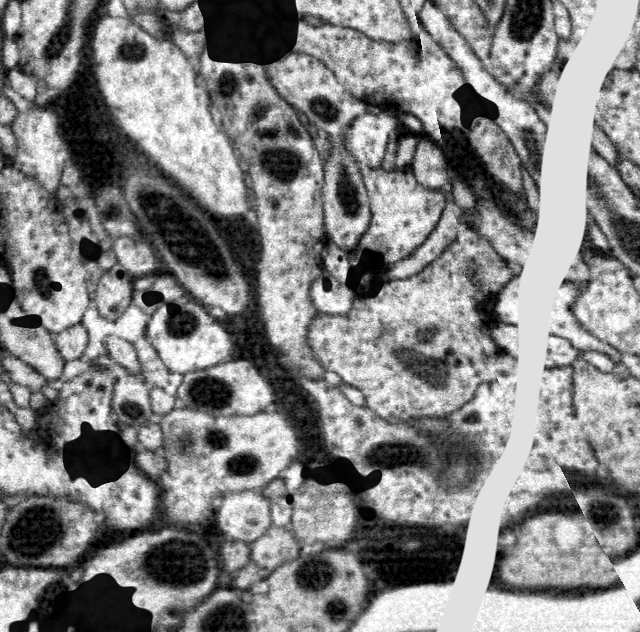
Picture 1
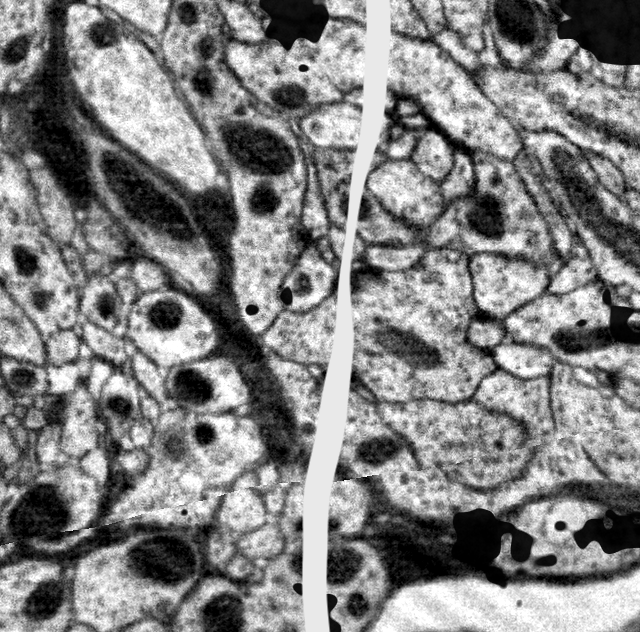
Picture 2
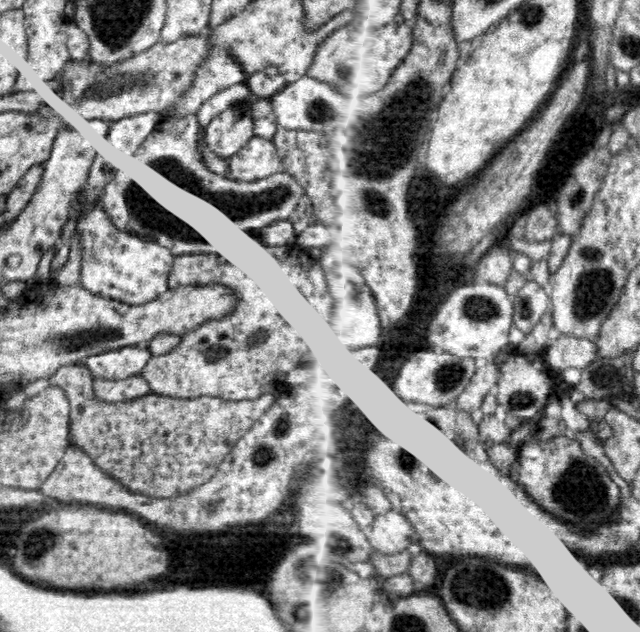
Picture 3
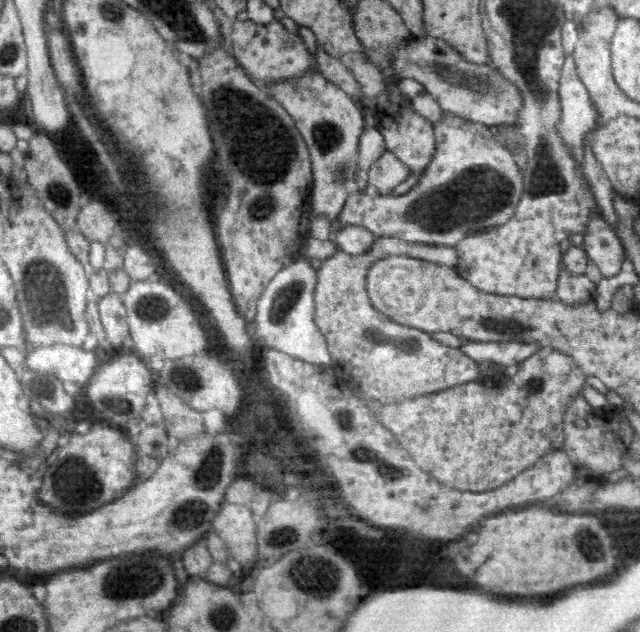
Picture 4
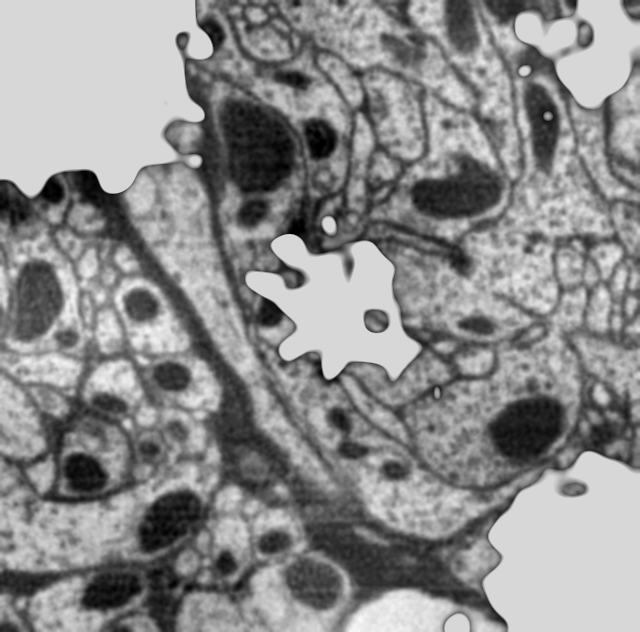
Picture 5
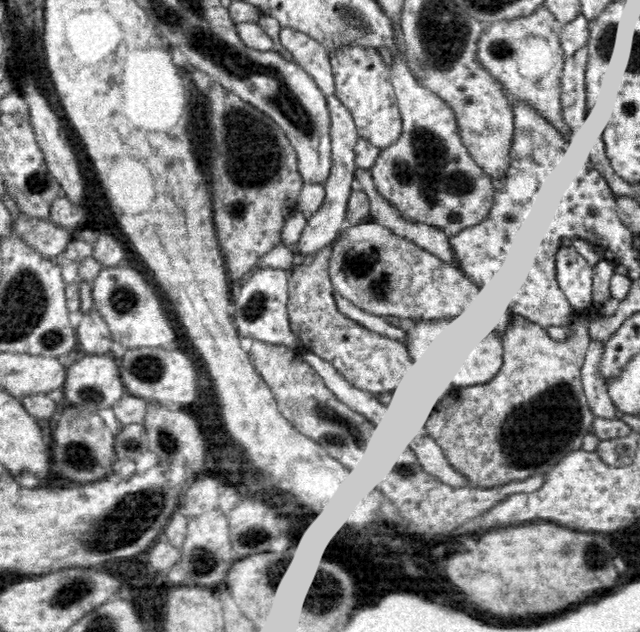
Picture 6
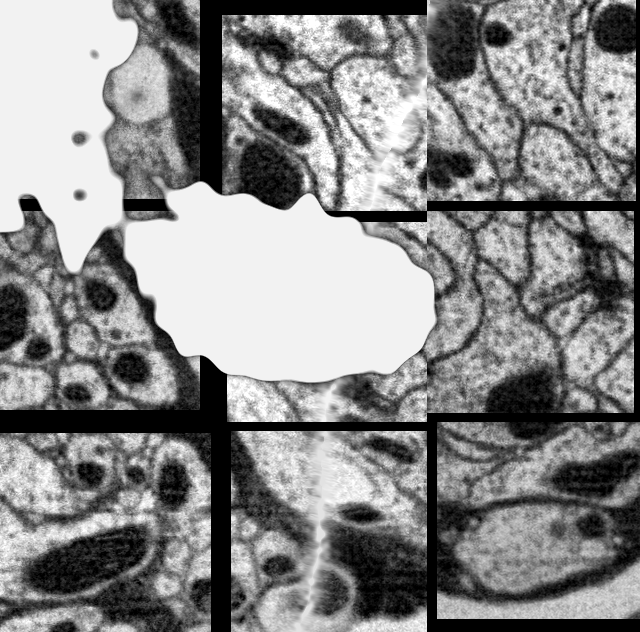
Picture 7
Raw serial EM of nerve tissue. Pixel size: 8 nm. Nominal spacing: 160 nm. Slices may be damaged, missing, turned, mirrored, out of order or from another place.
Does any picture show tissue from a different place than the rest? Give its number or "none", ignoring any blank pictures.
none

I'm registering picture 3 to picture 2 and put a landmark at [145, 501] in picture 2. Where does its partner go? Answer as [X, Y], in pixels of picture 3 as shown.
[463, 516]

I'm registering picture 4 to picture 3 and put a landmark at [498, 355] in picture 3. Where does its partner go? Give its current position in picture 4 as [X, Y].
[150, 359]

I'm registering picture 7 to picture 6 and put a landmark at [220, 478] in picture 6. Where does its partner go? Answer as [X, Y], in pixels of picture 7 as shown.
[250, 503]

